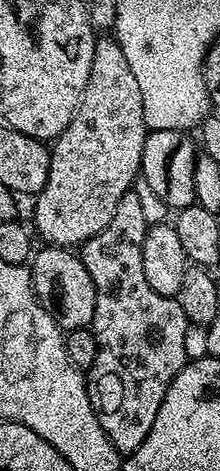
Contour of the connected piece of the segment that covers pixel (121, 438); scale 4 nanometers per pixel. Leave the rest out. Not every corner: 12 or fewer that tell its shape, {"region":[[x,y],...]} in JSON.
{"region":[[135,190],[78,251],[96,294],[88,396],[142,445],[190,359],[179,298],[142,270]]}

